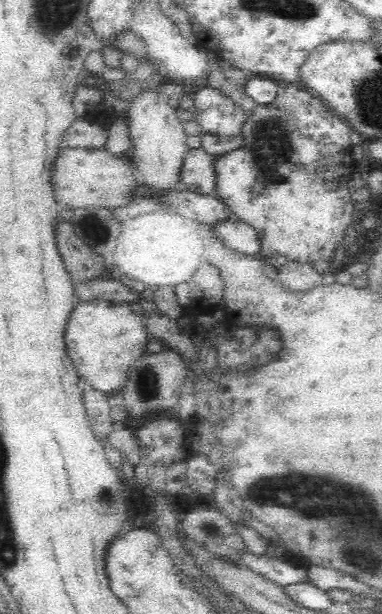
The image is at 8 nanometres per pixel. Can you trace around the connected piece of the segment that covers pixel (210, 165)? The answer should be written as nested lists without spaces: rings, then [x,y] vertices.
[[[193,143],[187,156],[185,158],[184,165],[182,165],[182,184],[184,189],[192,190],[198,194],[210,194],[213,195],[216,192],[216,167],[214,164],[218,158],[213,155],[207,154],[197,143]]]

